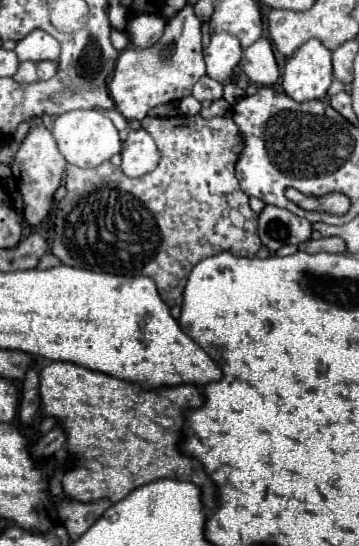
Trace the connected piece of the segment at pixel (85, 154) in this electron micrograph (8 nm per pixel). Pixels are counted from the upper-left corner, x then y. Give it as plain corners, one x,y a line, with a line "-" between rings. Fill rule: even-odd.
67,111
57,115
57,119
53,121
53,137
67,163
77,167
97,167
121,151
119,131
111,123
111,119
103,117
97,111

